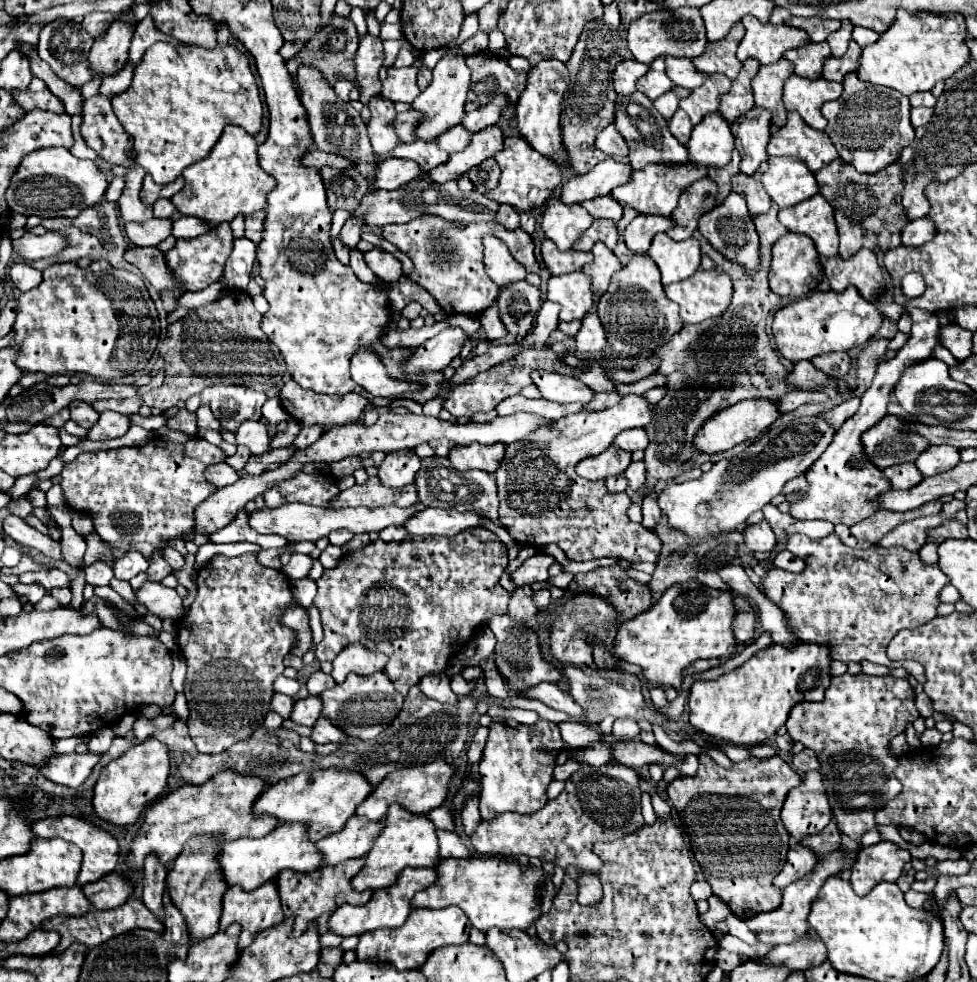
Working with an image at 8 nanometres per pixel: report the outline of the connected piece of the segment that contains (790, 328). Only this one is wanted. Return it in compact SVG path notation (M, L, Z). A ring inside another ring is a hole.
M847 287L843 293L835 291L815 291L803 299L797 299L775 313L773 321L773 339L777 343L777 351L791 363L801 359L813 359L821 353L829 353L833 349L851 351L855 347L865 345L881 327L883 315L879 309L865 301L855 287Z

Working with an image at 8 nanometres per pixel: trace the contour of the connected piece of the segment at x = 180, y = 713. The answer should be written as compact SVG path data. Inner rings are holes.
M183 692L177 693L176 698L173 701L173 705L171 705L171 707L165 708L163 713L169 713L169 711L177 713L177 717L179 717L179 719L188 719L189 706Z

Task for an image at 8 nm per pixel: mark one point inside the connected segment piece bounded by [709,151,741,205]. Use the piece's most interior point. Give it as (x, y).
(722, 177)

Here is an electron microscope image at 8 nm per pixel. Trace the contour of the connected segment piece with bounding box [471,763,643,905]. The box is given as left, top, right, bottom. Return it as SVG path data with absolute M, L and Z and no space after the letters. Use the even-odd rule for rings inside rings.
M611 763L605 767L589 767L581 765L567 781L561 795L553 801L547 801L543 809L537 813L521 815L521 813L501 813L497 819L479 823L477 833L471 837L471 845L481 855L493 857L537 857L541 861L549 861L561 869L569 865L593 871L583 873L577 879L579 885L579 903L589 905L601 899L601 881L595 871L603 867L603 861L593 853L595 841L611 841L617 827L623 827L623 835L637 831L643 827L641 815L641 789L639 775L635 769Z

